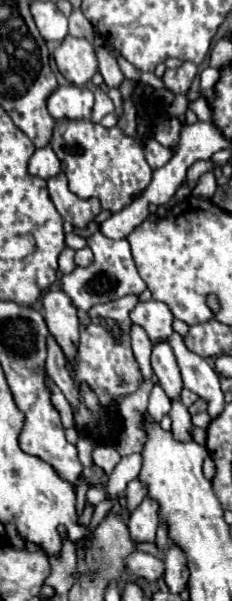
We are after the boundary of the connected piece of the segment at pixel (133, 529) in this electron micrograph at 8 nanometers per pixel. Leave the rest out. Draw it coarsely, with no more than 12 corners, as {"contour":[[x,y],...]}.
{"contour":[[146,497],[130,515],[134,543],[154,543],[158,503]]}

